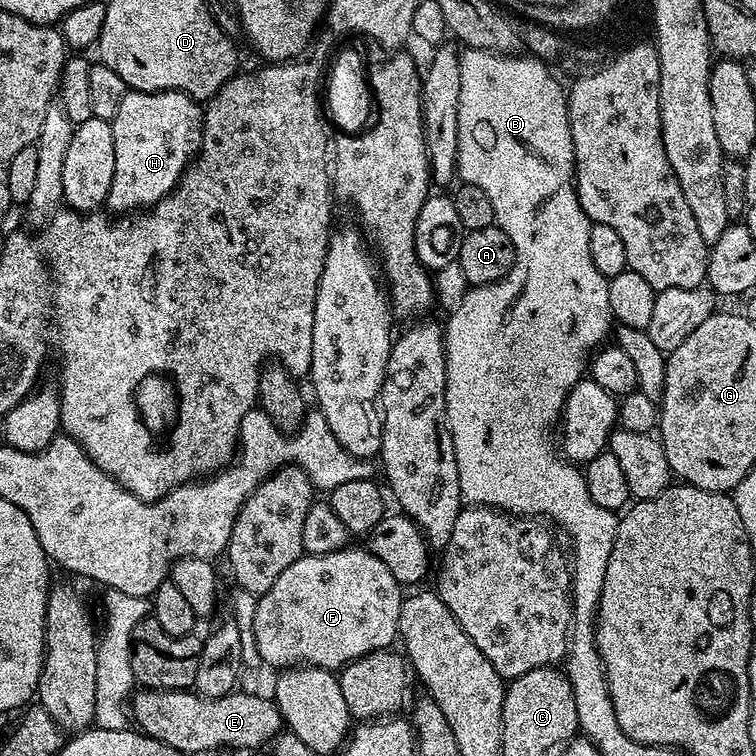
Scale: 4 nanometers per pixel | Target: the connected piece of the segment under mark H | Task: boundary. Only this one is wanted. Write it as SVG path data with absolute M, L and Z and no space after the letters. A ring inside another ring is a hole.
M125 91L110 123L114 138L114 178L110 182L106 204L116 214L128 214L133 210L157 204L163 196L168 195L180 180L184 169L200 151L200 139L204 133L204 113L201 105L184 92Z

